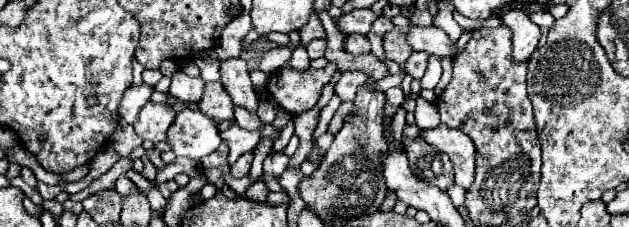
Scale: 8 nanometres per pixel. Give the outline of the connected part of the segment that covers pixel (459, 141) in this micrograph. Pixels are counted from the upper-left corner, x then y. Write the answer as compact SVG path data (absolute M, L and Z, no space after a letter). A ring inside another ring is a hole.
M439 124L437 128L423 130L421 138L435 146L437 150L449 154L455 170L455 184L467 188L473 184L475 178L475 148L473 142L461 132L453 130L445 124Z

